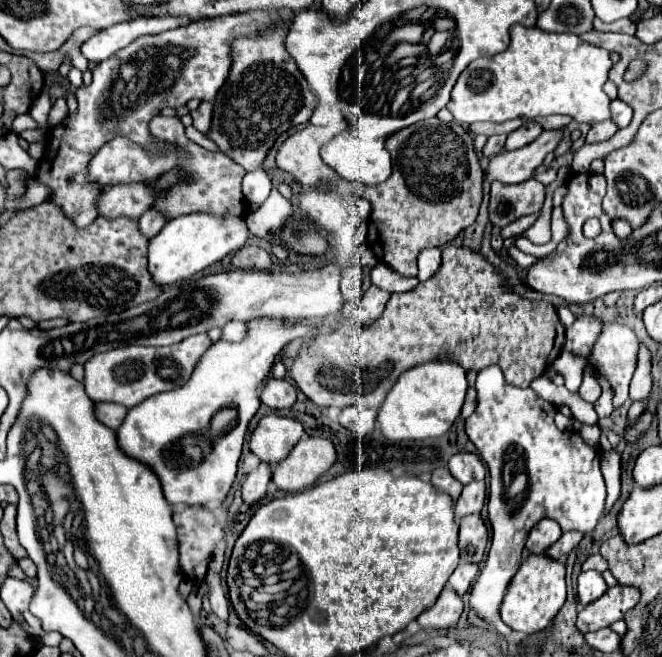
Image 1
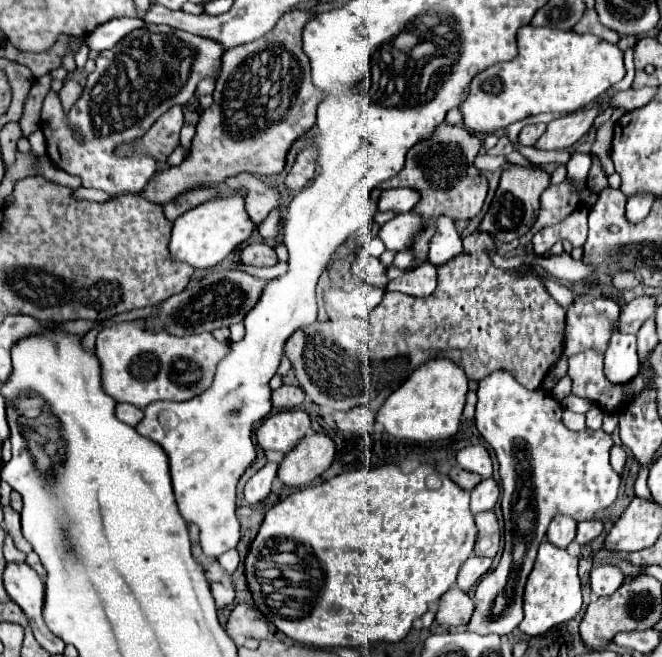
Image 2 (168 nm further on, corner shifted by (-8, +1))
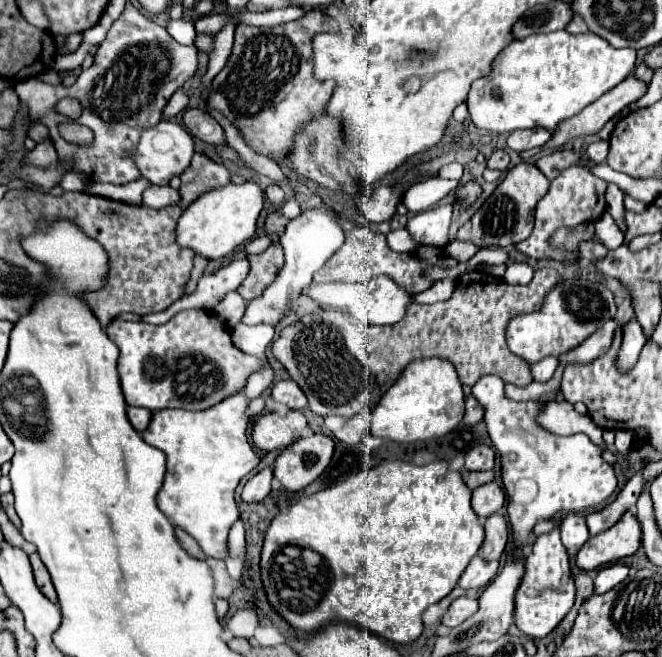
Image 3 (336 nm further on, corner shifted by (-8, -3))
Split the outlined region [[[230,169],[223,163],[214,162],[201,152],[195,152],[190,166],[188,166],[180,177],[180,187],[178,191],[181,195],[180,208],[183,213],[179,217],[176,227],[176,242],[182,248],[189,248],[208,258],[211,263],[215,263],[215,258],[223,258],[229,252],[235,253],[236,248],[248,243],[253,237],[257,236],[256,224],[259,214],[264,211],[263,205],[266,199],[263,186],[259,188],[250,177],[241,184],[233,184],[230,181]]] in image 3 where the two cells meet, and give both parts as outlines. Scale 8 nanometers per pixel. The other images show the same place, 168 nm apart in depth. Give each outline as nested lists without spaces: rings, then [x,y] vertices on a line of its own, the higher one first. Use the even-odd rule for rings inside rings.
[[[194,151],[190,166],[180,177],[178,188],[181,195],[180,208],[186,208],[194,198],[198,198],[208,190],[225,186],[230,181],[230,175],[230,169],[223,163],[214,162],[205,154]]]
[[[250,177],[241,184],[229,181],[225,186],[208,190],[183,209],[177,222],[176,242],[182,248],[189,248],[215,263],[215,258],[223,258],[231,250],[235,253],[238,246],[257,236],[257,219],[264,211],[265,199],[263,186],[259,188]]]

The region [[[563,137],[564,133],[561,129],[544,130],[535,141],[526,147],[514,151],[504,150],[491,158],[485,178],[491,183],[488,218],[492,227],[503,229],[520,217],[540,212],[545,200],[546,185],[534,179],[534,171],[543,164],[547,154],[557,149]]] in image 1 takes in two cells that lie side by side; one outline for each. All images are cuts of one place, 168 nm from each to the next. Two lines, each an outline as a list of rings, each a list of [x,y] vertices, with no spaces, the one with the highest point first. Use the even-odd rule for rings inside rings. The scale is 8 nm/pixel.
[[[561,129],[544,130],[526,147],[514,151],[504,150],[494,155],[486,169],[485,178],[491,184],[500,182],[510,185],[527,181],[534,177],[534,171],[543,164],[545,156],[557,149],[563,137]]]
[[[534,177],[523,181],[523,183],[506,185],[506,183],[494,182],[490,186],[491,200],[488,207],[488,218],[492,227],[503,229],[503,227],[520,219],[520,217],[540,212],[543,207],[546,185],[543,185]]]

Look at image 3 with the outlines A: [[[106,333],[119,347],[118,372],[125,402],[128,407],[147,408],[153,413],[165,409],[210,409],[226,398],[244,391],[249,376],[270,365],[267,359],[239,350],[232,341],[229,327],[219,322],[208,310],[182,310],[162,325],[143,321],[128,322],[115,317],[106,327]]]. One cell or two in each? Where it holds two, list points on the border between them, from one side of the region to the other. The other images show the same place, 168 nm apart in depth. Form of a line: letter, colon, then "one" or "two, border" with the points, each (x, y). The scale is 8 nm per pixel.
A: one

